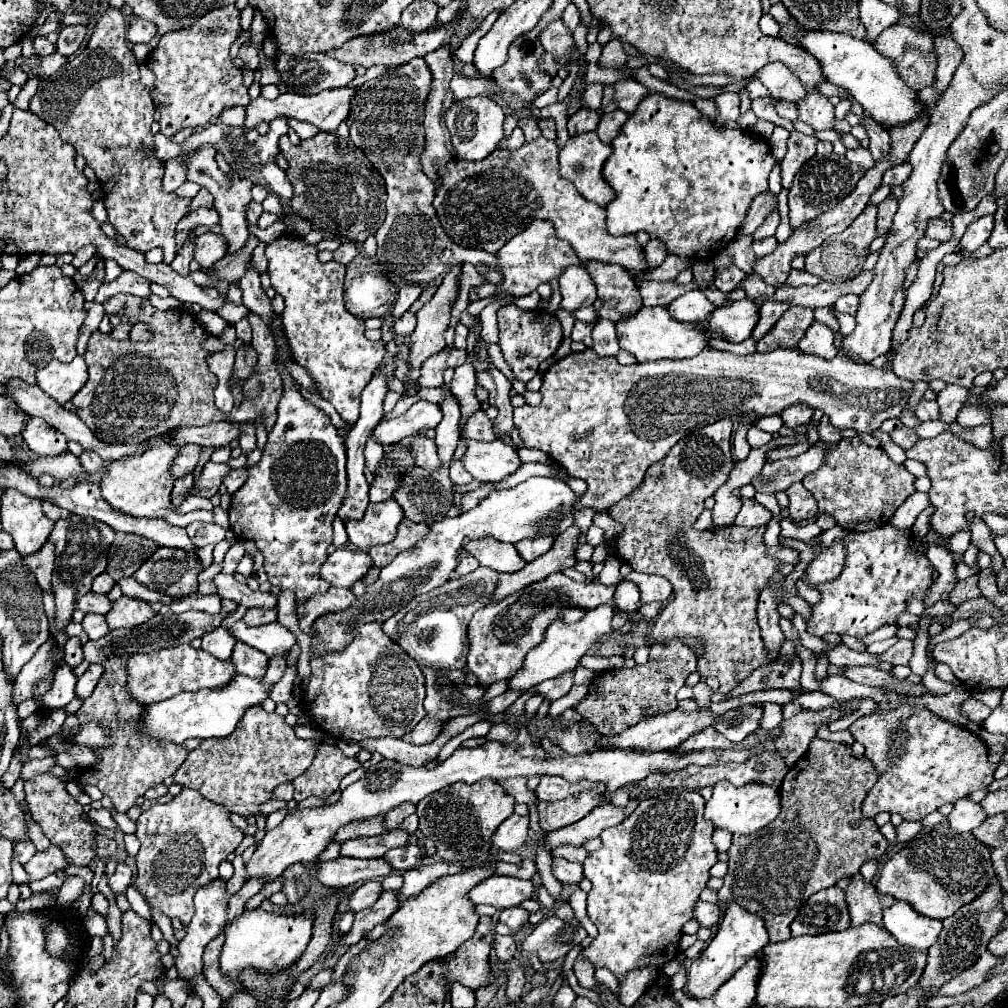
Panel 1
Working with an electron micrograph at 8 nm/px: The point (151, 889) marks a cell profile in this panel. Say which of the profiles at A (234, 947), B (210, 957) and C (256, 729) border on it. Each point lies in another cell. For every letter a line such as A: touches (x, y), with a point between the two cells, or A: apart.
A: apart
B: apart
C: touches (208, 799)

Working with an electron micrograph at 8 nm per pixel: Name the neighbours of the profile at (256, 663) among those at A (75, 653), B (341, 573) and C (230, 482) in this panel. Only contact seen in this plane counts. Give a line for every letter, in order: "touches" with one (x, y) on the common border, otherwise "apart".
A: apart
B: apart
C: apart

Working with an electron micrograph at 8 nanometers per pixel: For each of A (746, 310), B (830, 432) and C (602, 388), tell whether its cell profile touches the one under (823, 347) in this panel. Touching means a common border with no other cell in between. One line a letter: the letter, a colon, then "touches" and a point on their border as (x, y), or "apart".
A: apart
B: apart
C: touches (816, 354)

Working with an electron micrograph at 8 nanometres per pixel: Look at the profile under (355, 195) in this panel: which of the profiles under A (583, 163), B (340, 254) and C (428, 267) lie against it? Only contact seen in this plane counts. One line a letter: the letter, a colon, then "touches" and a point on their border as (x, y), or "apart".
A: apart
B: touches (352, 242)
C: touches (375, 169)

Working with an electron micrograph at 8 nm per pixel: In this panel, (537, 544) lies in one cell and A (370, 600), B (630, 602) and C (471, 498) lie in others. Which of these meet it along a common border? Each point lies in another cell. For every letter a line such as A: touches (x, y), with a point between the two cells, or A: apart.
A: touches (534, 537)
B: apart
C: apart

